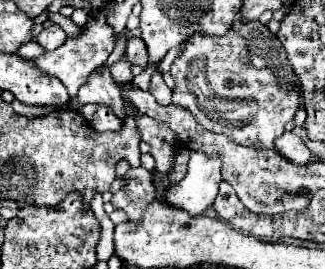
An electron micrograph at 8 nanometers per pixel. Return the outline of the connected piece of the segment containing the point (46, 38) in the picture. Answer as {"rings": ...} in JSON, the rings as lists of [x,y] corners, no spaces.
{"rings":[[[51,23],[51,25],[47,25],[47,27],[45,27],[45,29],[39,33],[37,43],[39,43],[39,45],[45,49],[45,51],[53,51],[53,49],[61,47],[61,45],[65,43],[65,39],[67,39],[65,31],[63,31],[59,25]]]}

